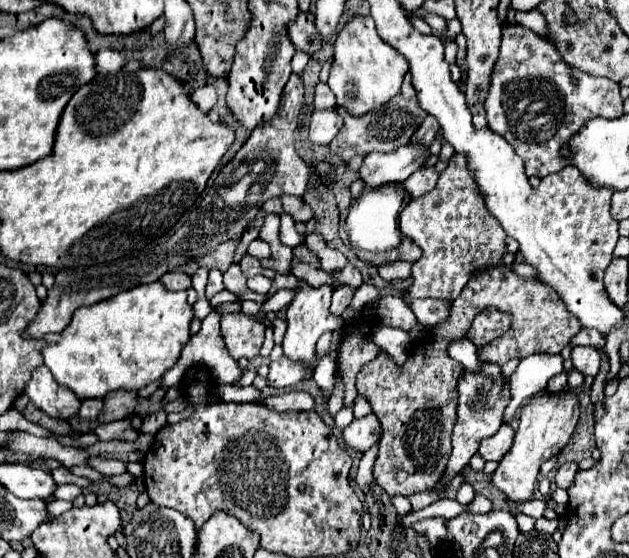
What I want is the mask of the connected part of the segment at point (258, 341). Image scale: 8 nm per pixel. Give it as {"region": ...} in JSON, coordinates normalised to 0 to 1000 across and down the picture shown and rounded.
{"region":[[[386,559],[351,566],[351,602],[358,609],[358,624],[374,645],[386,640],[399,645],[410,638],[418,616],[418,595],[421,584]]]}

